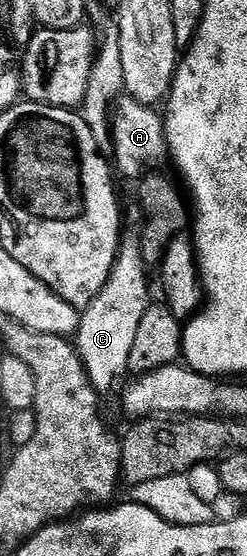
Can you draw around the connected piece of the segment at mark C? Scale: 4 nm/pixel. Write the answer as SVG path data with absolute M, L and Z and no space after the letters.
M126 232L121 238L121 246L117 248L117 262L113 264L107 283L103 283L103 291L95 295L95 299L81 313L81 322L75 334L75 348L81 356L82 363L89 376L94 390L109 389L117 381L117 376L129 368L129 356L135 334L139 328L139 319L143 319L143 311L151 304L149 298L149 277L147 266L141 250L141 234Z

